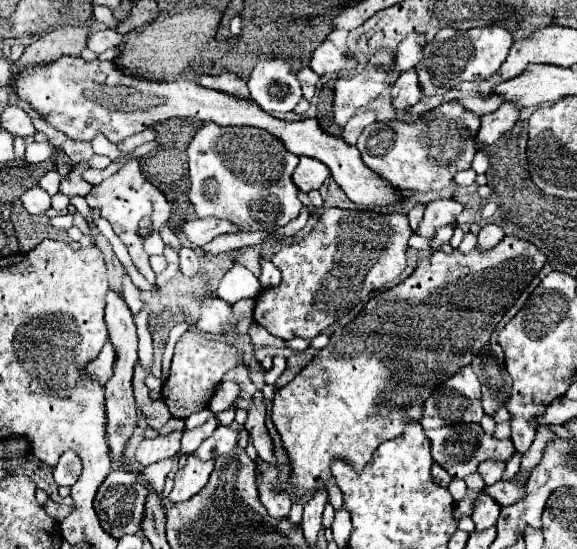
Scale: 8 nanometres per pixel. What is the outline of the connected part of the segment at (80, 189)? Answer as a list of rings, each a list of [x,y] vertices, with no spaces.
[[[77,163],[71,173],[67,173],[61,181],[61,193],[67,195],[67,197],[75,197],[75,195],[81,195],[81,197],[87,197],[87,193],[93,189],[93,185],[89,185],[87,181],[83,181],[83,171],[87,169],[89,165],[87,163]]]

